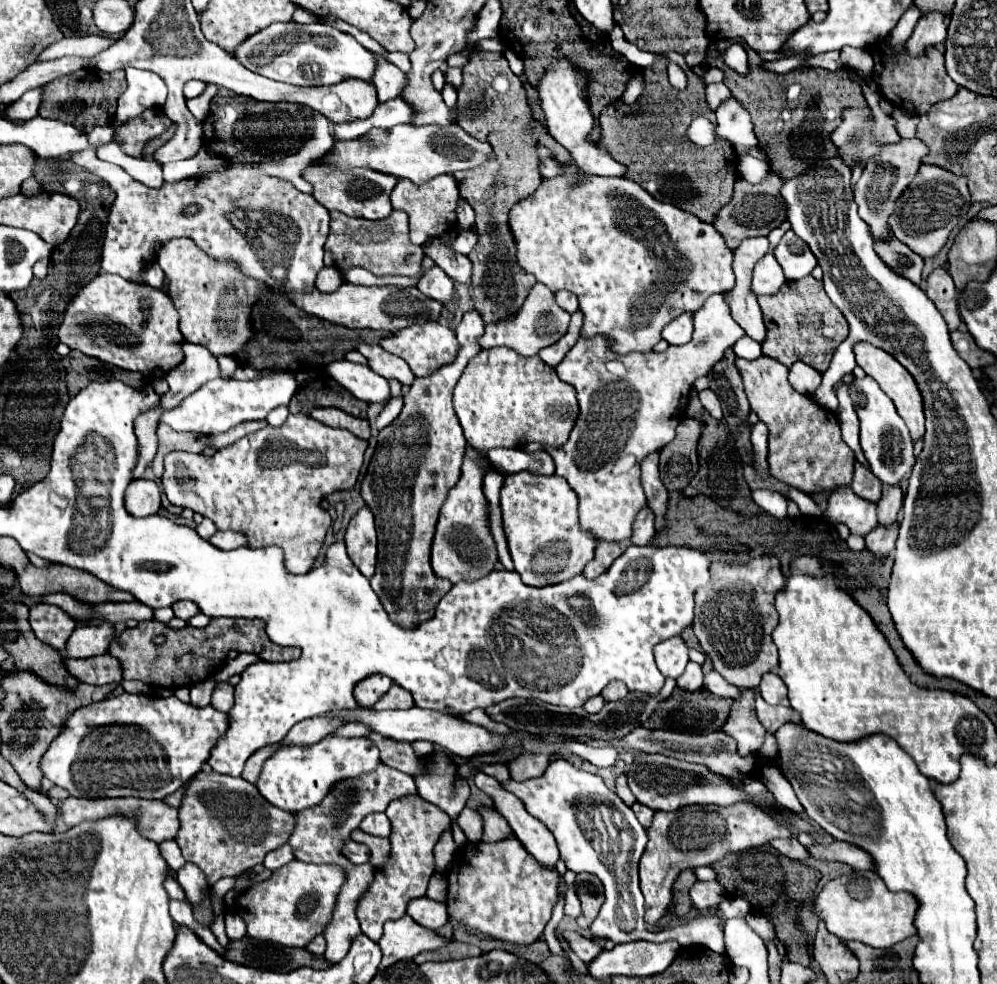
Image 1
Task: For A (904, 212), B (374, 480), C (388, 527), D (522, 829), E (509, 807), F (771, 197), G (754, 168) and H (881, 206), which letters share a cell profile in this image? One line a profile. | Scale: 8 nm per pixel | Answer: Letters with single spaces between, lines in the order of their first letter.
A
B C
D E
F
G
H

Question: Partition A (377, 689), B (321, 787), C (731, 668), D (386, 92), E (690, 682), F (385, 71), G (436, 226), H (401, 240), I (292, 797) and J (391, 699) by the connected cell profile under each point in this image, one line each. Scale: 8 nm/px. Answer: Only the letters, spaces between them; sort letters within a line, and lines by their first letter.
A
B I
C
D F
E
G
H
J

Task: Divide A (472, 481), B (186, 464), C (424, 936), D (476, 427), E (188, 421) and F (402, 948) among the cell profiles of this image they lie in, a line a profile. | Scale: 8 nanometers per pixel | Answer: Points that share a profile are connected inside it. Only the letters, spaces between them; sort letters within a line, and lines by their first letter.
A
B
C F
D
E

